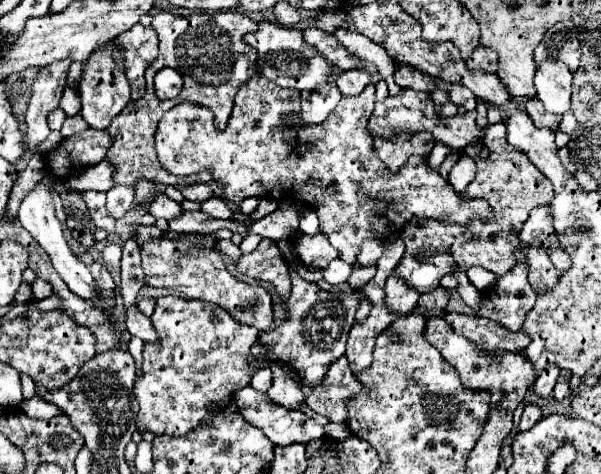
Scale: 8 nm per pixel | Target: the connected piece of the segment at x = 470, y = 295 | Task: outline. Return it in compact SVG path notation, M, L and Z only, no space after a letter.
M455 269L453 271L453 277L455 279L459 279L459 285L457 285L457 291L459 291L459 295L461 295L461 299L473 309L473 311L477 311L477 307L479 307L479 299L481 299L481 295L479 295L479 291L469 283L469 279L467 279L467 275L465 275L465 271L461 271L461 269Z

